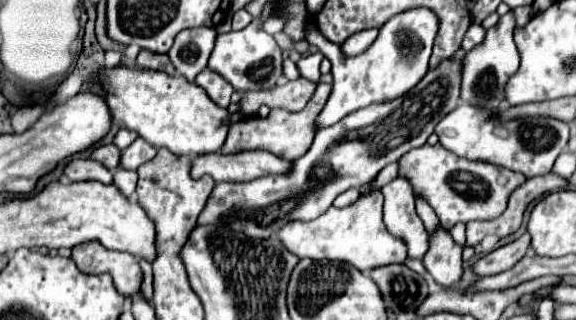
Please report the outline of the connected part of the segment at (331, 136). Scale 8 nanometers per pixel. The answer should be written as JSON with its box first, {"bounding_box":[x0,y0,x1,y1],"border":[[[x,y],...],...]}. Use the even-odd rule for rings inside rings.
{"bounding_box":[199,57,461,239],"border":[[[449,57],[441,61],[401,99],[373,103],[373,107],[353,111],[341,123],[319,129],[311,149],[293,163],[291,173],[267,175],[249,183],[217,183],[199,215],[199,223],[225,223],[233,225],[235,231],[245,231],[249,237],[267,239],[291,219],[309,221],[325,213],[339,193],[369,183],[385,165],[399,161],[405,151],[421,147],[435,131],[435,125],[459,105],[461,59]]]}

